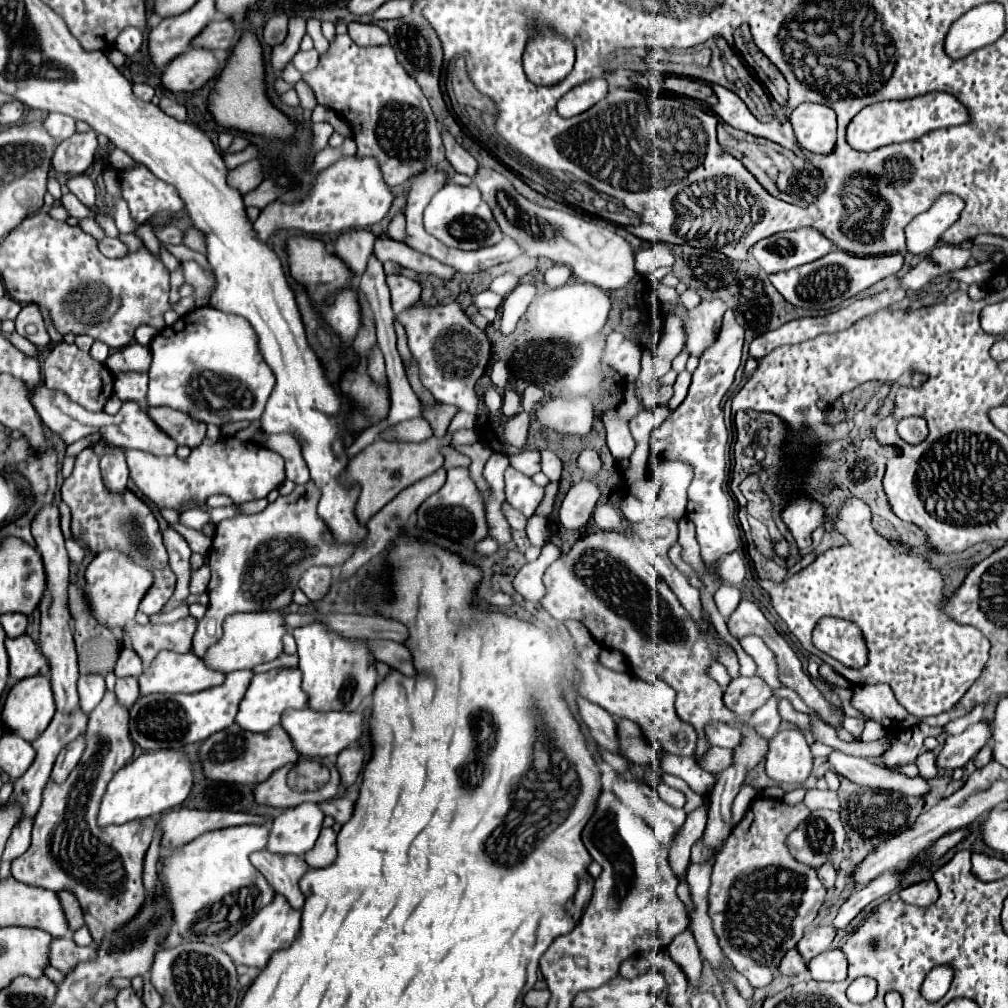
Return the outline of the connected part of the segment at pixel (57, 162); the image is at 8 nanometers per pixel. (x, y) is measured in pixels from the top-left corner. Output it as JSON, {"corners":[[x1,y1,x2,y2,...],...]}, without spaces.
{"corners":[[75,133,73,137,61,141,55,149,51,167,57,177,71,177,85,173,93,163,93,155,97,151,97,133]]}

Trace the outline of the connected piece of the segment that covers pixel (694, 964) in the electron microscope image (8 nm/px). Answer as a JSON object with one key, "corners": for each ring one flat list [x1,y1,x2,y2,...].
{"corners":[[683,931,681,937,675,937,675,941,669,945,669,955,681,967,681,971,687,975,689,993,693,993,699,983,701,965,703,965,703,959,699,955,693,935,689,931]]}

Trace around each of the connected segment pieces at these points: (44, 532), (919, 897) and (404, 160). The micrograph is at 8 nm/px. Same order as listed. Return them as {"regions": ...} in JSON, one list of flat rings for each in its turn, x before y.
{"regions":[[[55,505,43,507,31,525,33,537,37,541,37,551,43,557,45,565,45,577,47,577,47,589,43,595,43,601,39,605,41,609,41,649,43,655,51,661,51,685,55,693,57,711,71,715,79,711,79,695,77,695,77,679,79,679,79,667,77,667,77,651,73,633,69,627,69,609,67,609,67,585,69,585,69,557,63,543,63,533,59,527,59,509]],[[933,879,927,881,919,881,915,885,909,885,905,889,899,891,899,897,909,903,909,905,917,905,917,907,929,907,931,903,937,901,939,891,937,891,937,883]],[[348,34,337,35,329,51,321,57,319,69,315,69,315,73,303,75,303,81,311,87,319,105,333,109,345,121,349,121,353,139,357,143,357,155,359,157,373,155,379,161,383,179,389,187,401,185,407,179,411,179,415,173,423,173,425,169,437,167,441,161,445,161,443,137,437,127,431,105,427,97,421,93,417,81,407,75,407,71,399,65,399,61,395,61,395,53,391,53,389,45,363,49,355,45]]]}

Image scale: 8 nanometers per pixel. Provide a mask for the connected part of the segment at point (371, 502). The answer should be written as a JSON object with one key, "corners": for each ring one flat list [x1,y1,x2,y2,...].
{"corners":[[457,413,453,417,453,421,451,421,449,435,445,439,429,437,429,439,425,439,421,443,391,443,391,441,383,441,381,437,377,437,375,443,371,443,359,455,355,455,351,459,351,463,349,463,349,471,343,473,343,481,345,483,359,483,361,485,361,497,357,501,359,519,367,523,381,507,385,507,403,489,407,489,415,481,435,473,443,465,443,457,441,457,439,449,443,445,449,445,449,439,451,439,453,431,457,431,461,427,475,427,473,421,475,421,473,415]]}

